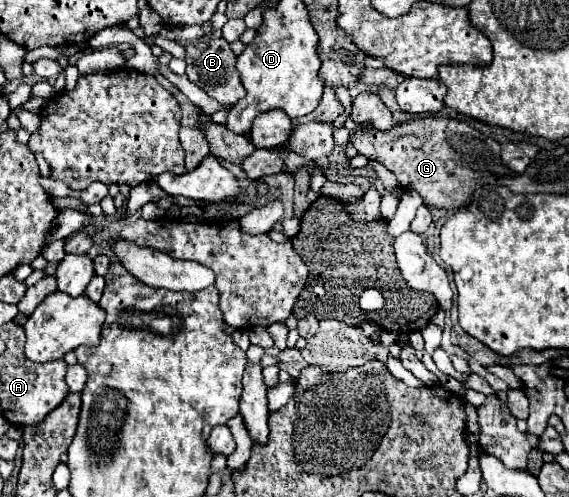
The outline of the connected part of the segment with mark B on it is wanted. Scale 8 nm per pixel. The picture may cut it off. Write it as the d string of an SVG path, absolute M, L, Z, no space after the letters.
M205 38L199 44L189 44L185 50L187 50L185 62L187 62L189 80L201 86L211 98L215 98L219 104L235 104L237 100L241 100L241 96L245 96L241 76L235 68L237 56L223 38Z

